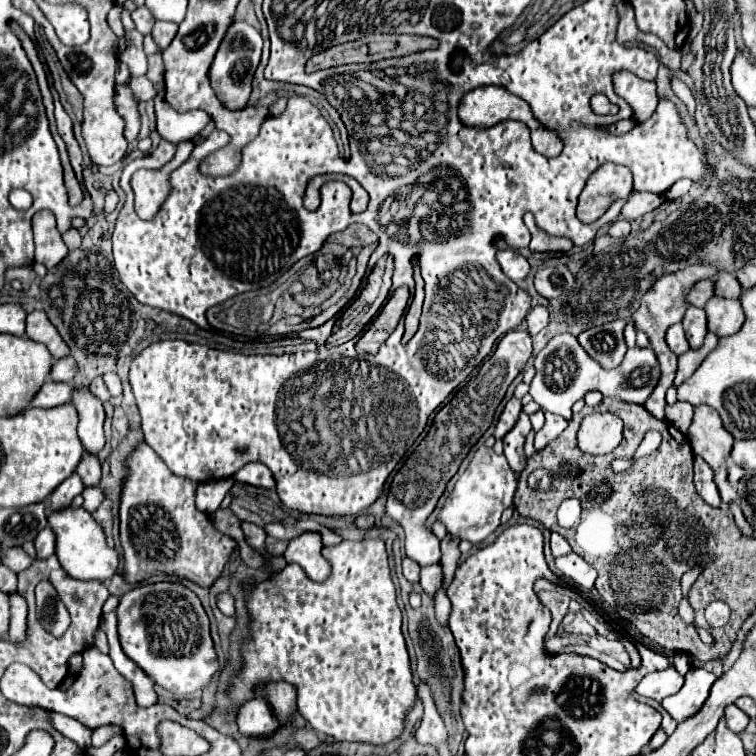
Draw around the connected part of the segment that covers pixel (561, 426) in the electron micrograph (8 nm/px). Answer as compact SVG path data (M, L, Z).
M545 412L545 426L535 434L535 450L541 450L545 448L551 440L555 440L565 428L567 428L567 420L557 416L557 414L551 414L551 412Z

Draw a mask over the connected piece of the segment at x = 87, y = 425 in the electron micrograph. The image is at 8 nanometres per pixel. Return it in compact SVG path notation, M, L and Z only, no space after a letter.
M77 388L73 392L71 402L75 404L75 408L79 412L79 440L85 448L85 452L97 456L105 448L103 404L89 390L77 390Z

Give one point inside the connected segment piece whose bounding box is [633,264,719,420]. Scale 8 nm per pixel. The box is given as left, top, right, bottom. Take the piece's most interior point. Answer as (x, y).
(665, 303)

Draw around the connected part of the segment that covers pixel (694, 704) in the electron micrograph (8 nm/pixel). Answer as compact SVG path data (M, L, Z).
M691 668L685 674L683 688L675 696L665 698L661 706L671 714L675 722L681 724L685 718L691 718L693 714L697 714L697 710L701 710L701 706L705 704L705 698L709 696L713 680L717 680L715 674L703 668Z

